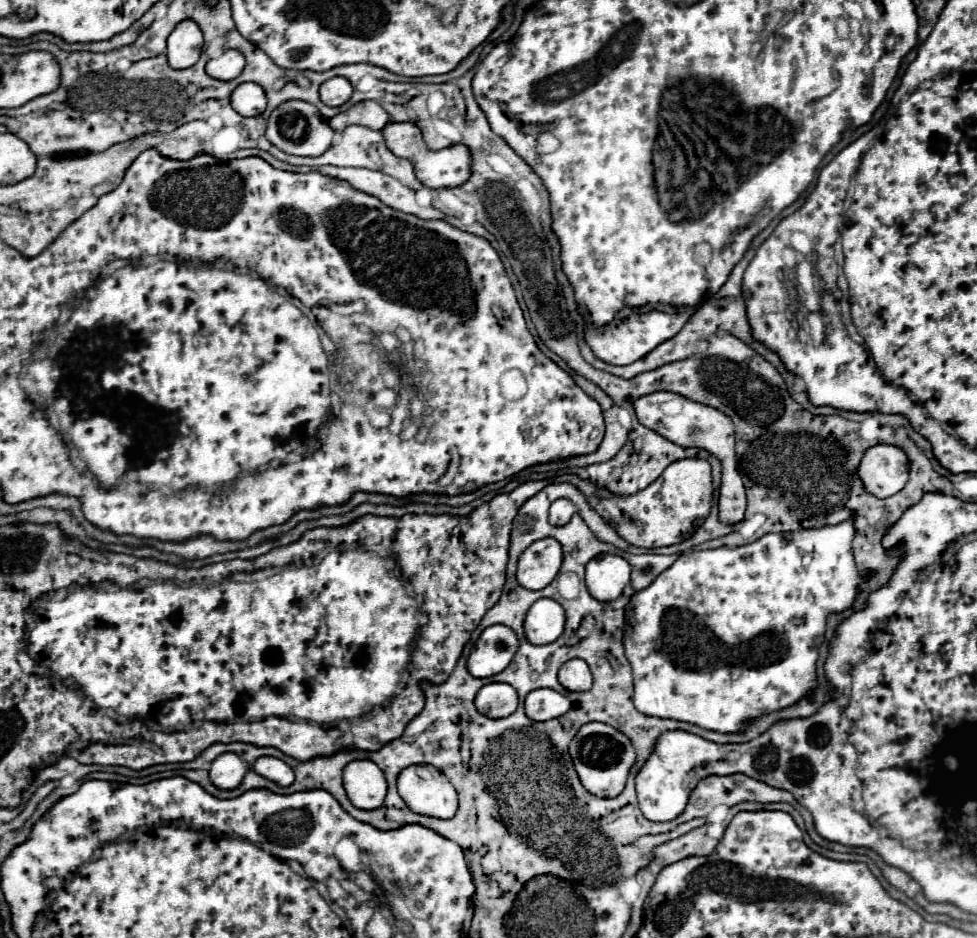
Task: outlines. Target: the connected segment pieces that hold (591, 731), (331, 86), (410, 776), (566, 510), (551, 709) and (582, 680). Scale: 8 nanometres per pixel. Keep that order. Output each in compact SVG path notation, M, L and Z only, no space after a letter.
M605 723L583 725L575 735L575 739L571 741L569 753L573 757L573 763L583 787L597 797L617 797L625 789L625 779L629 777L629 771L637 761L637 755L629 737L625 737L621 731Z
M333 77L321 85L321 101L329 107L341 107L353 95L353 87L345 77Z
M411 765L403 769L397 789L413 813L437 819L451 819L457 813L455 787L431 765Z
M557 499L551 503L549 509L549 523L551 525L563 525L571 519L571 515L575 513L575 505L569 499Z
M535 689L525 699L525 713L533 721L549 721L565 715L571 709L571 701L553 689Z
M569 659L559 669L559 683L567 691L587 691L591 687L591 671L583 659Z

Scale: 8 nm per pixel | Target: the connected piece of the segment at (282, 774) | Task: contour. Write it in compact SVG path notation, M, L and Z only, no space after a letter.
M259 757L253 765L253 771L271 779L271 781L275 781L281 787L289 787L295 779L293 769L277 757Z

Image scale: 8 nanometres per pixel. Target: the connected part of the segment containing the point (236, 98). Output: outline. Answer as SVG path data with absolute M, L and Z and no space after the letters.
M241 83L231 93L231 105L233 109L243 117L257 117L267 107L267 97L261 85L257 83Z

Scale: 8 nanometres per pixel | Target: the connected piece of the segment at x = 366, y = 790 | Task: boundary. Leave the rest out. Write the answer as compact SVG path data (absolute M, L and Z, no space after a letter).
M353 761L343 771L343 785L347 797L357 809L379 809L387 795L387 781L383 771L373 761Z

